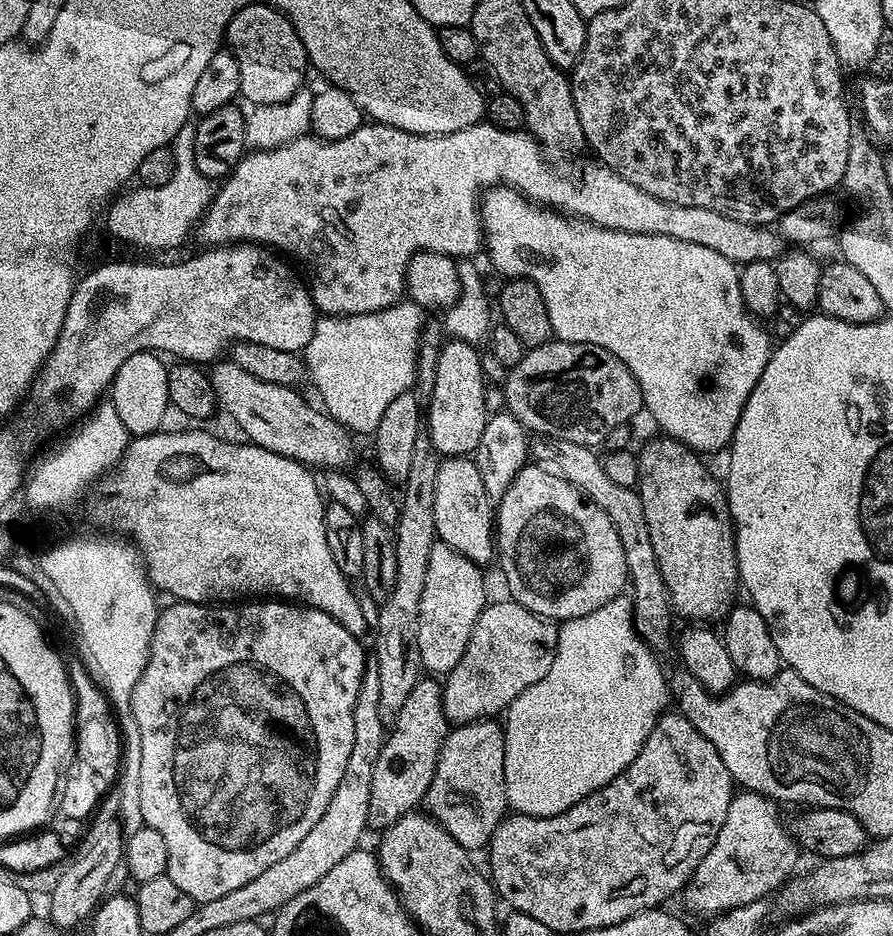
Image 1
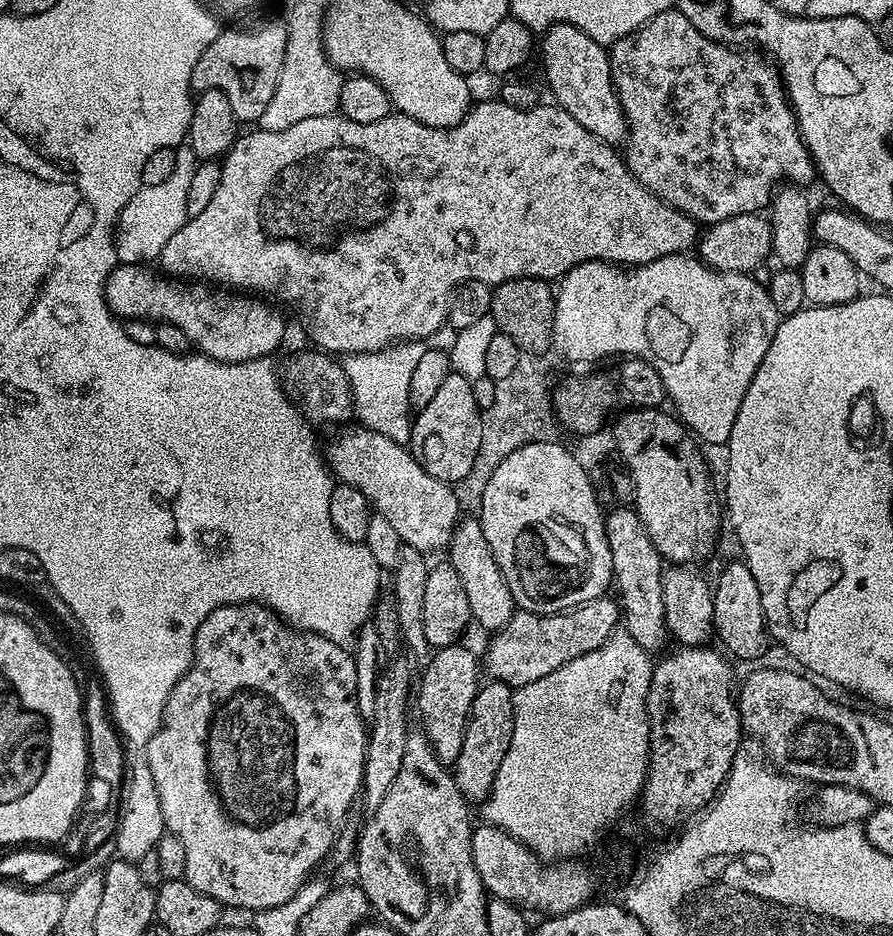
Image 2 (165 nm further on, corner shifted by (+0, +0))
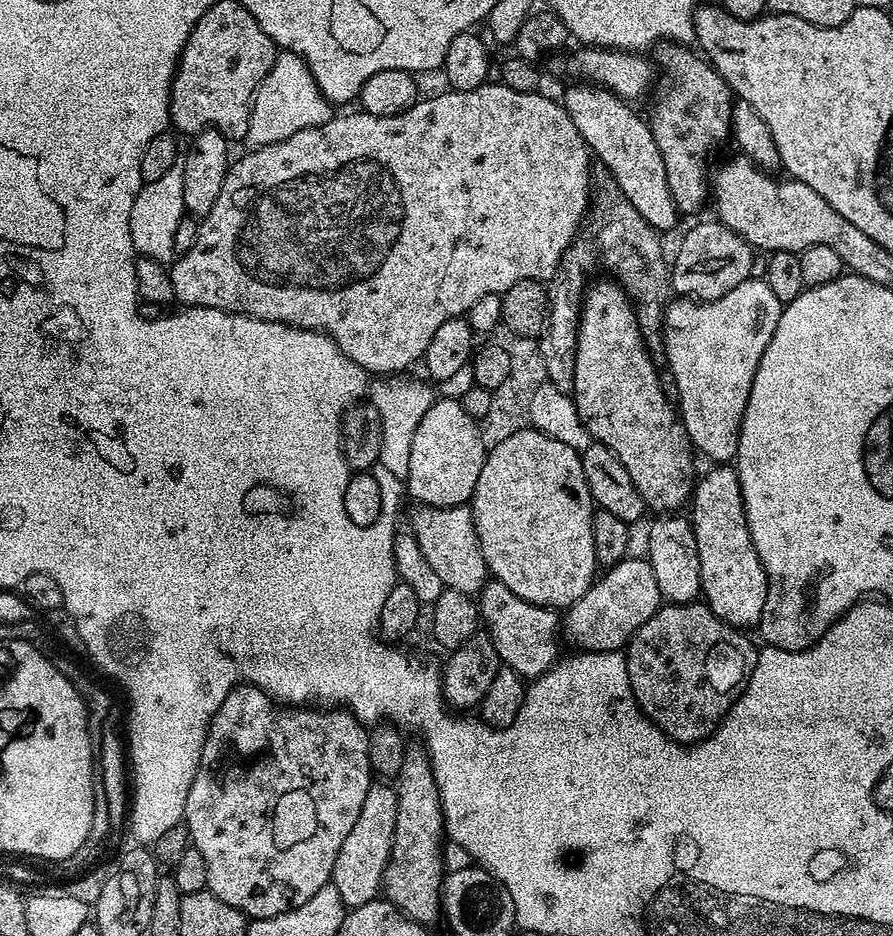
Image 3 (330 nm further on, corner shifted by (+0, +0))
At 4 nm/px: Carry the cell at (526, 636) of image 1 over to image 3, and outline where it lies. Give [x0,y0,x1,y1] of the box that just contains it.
[562,554,661,652]

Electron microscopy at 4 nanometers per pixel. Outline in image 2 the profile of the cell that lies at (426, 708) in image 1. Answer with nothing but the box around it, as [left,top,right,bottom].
[414,642,482,766]

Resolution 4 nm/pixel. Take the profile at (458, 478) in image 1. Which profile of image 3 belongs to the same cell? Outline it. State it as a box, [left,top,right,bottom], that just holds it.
[478,578,561,678]

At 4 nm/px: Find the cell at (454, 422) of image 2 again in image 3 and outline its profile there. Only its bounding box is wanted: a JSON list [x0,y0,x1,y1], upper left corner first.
[406,398,486,508]

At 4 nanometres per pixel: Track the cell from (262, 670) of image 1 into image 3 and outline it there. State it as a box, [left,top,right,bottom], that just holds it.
[183,684,374,920]

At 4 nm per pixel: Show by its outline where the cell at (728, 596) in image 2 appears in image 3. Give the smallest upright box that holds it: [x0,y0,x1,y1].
[690,466,768,630]

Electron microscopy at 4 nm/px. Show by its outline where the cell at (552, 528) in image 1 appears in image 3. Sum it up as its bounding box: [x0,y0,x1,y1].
[470,426,597,610]

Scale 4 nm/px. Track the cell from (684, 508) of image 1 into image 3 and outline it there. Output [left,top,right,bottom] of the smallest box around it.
[570,282,697,514]

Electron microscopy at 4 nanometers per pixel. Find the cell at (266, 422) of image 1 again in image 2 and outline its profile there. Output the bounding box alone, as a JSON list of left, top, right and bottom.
[326,427,462,554]

